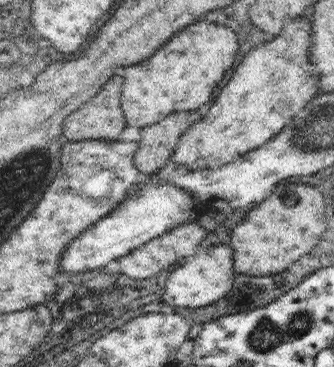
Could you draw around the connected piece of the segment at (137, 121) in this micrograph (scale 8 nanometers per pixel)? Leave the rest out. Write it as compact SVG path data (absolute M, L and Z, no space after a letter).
M194 23L174 35L156 55L136 65L126 67L120 105L128 127L146 127L158 123L163 117L174 112L194 111L210 101L212 89L224 79L226 71L234 65L238 53L236 33L224 25Z

